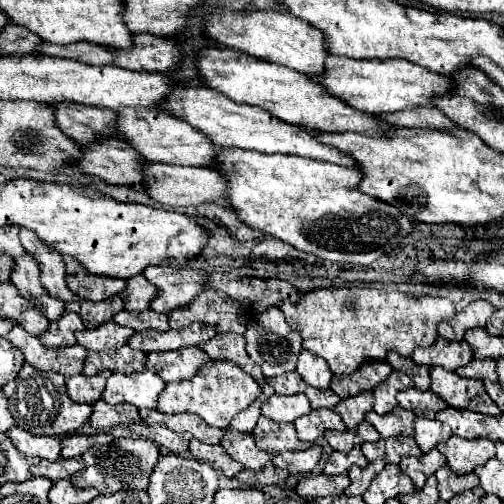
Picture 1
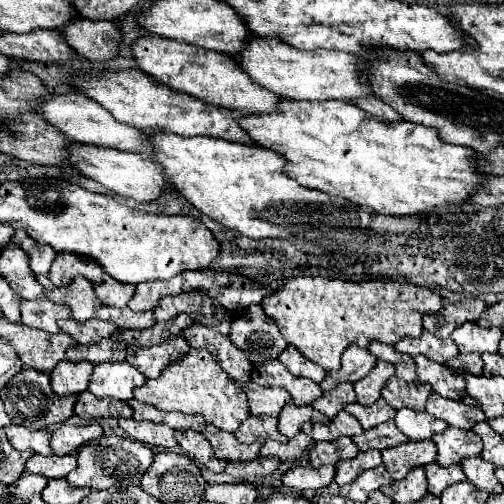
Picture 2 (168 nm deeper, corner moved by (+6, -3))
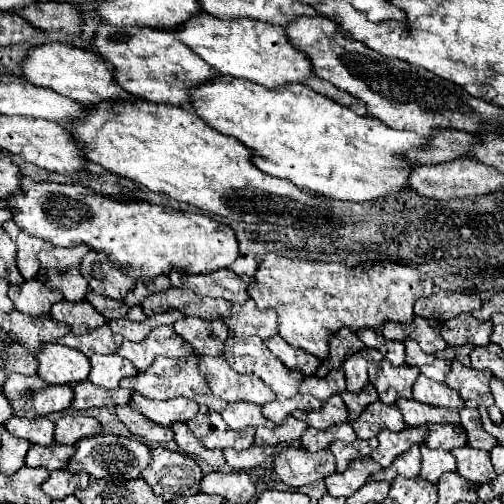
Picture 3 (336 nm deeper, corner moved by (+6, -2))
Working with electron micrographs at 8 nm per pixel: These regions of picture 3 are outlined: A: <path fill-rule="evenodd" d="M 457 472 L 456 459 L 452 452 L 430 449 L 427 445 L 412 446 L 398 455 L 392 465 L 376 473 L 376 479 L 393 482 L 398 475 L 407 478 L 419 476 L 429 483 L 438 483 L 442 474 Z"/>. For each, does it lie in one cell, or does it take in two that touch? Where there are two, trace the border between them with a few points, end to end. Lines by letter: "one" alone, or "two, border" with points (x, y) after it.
A: two, border (420, 446), (420, 461), (419, 475)

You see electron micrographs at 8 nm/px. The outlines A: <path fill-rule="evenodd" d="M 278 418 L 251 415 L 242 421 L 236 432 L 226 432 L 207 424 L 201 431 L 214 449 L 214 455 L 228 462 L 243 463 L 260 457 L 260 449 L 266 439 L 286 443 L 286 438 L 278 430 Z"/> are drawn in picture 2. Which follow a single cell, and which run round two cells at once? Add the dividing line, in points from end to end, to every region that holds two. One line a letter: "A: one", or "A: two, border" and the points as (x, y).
A: two, border (233, 432), (233, 435), (242, 443), (252, 443), (258, 438), (265, 440)

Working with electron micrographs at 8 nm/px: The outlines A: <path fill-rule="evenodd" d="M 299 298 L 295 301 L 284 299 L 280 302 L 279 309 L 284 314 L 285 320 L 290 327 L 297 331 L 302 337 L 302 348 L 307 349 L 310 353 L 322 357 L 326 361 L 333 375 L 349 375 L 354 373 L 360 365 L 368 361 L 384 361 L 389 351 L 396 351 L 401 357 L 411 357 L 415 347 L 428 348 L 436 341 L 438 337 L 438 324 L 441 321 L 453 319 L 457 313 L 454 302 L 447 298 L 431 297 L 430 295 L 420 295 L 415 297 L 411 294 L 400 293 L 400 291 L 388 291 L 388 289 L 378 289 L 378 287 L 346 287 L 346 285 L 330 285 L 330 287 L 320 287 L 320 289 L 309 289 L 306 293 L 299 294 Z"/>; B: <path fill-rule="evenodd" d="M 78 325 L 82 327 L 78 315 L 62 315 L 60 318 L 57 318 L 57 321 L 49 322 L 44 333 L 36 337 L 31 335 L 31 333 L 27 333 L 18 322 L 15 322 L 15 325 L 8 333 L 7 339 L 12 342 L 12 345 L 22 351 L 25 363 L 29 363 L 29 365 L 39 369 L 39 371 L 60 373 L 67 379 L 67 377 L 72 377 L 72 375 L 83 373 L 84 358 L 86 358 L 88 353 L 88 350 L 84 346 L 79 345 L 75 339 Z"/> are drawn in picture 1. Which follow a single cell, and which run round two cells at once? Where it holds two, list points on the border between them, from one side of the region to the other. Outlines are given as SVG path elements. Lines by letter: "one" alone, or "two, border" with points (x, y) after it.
A: one
B: two, border (39, 337), (44, 344), (51, 347), (69, 345), (76, 342)

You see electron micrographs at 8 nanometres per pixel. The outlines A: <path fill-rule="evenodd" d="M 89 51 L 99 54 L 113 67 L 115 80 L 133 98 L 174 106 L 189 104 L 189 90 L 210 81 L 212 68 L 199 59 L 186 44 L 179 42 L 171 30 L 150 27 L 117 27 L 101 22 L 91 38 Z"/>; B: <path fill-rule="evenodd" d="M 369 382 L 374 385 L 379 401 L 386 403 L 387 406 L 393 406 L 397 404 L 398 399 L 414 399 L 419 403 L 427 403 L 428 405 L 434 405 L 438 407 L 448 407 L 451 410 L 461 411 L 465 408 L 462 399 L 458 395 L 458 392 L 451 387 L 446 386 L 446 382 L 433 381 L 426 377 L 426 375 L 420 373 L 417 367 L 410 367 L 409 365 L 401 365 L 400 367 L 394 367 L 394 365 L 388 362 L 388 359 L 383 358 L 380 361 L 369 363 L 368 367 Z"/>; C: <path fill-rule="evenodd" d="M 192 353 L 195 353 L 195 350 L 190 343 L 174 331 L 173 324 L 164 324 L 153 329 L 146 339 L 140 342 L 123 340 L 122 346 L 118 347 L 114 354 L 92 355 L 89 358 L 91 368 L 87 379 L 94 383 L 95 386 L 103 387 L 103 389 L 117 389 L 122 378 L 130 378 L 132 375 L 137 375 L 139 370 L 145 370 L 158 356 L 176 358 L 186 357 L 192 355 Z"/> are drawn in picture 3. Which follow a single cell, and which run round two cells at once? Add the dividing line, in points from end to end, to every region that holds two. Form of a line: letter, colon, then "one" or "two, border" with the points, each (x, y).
A: one
B: two, border (420, 373), (412, 385), (413, 397)
C: two, border (116, 353), (127, 358), (138, 370)

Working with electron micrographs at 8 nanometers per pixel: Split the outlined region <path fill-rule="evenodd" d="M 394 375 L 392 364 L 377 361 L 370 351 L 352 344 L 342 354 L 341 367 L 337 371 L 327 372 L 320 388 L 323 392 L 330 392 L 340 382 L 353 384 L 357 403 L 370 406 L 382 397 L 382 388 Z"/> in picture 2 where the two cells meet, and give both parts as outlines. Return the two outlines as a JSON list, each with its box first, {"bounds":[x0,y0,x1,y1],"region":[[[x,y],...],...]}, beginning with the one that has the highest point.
[{"bounds":[320,344,377,392],"region":[[[352,344],[342,354],[341,367],[334,372],[327,372],[326,378],[320,383],[323,392],[330,392],[340,384],[347,382],[357,384],[368,375],[377,363],[377,358],[370,354],[370,351]]]},{"bounds":[353,361,395,406],"region":[[[377,361],[373,370],[357,384],[353,384],[357,403],[362,406],[370,406],[382,397],[381,390],[386,382],[395,375],[395,368],[386,361]]]}]

